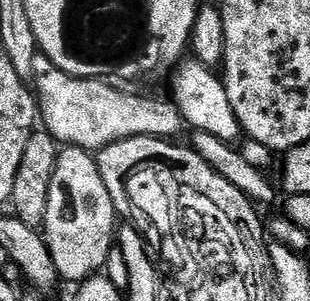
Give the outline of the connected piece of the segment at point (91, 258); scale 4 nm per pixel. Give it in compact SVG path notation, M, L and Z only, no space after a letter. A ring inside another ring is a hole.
M74 146L61 150L51 178L50 201L46 205L42 234L57 276L63 282L65 279L71 285L79 285L107 268L110 253L118 243L118 216L106 190L106 181L102 181L102 173L98 173L93 152Z

